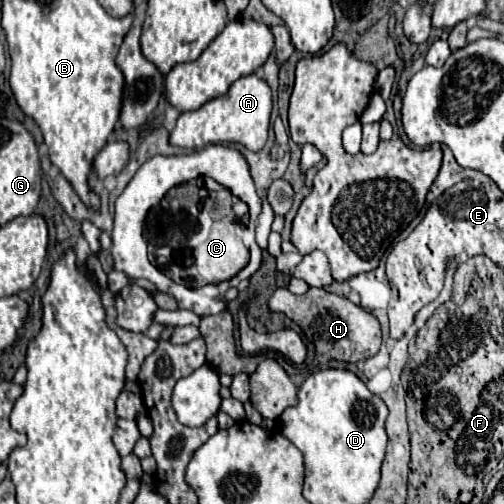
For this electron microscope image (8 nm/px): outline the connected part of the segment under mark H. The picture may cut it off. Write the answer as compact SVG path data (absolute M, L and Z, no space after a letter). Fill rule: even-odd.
M285 287L275 289L275 293L269 299L269 311L291 317L303 329L303 333L307 333L307 339L313 341L317 349L319 363L327 363L331 359L359 363L377 355L381 347L381 327L377 317L351 303L349 299L329 293L325 289L311 287L305 295L293 295Z

